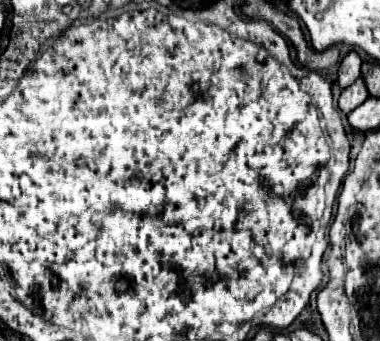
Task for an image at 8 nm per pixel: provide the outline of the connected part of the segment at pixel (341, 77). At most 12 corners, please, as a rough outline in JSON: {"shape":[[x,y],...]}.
{"shape":[[350,52],[340,62],[338,86],[348,88],[360,78],[362,60]]}

